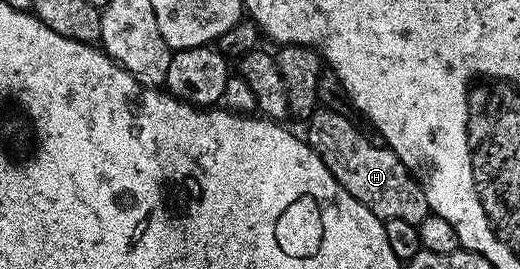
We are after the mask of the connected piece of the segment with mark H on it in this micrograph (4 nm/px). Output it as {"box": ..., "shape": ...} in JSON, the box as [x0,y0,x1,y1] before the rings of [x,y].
{"box":[305,109,429,225],"shape":[[[316,109],[305,123],[307,143],[317,153],[317,157],[321,157],[335,180],[377,218],[384,221],[396,218],[418,225],[429,214],[427,198],[421,185],[400,161],[397,153],[393,153],[386,145],[374,147],[351,121],[348,116],[336,111]]]}

